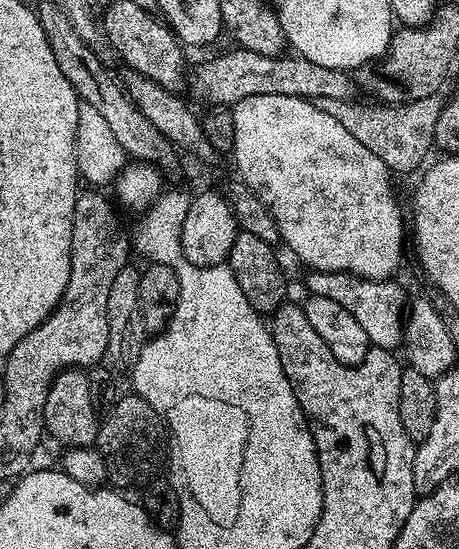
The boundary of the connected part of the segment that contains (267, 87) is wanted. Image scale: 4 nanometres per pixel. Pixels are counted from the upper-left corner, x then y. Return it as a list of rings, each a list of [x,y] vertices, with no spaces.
[[[234,48],[234,53],[223,57],[213,57],[202,65],[192,66],[191,76],[187,81],[190,89],[206,106],[228,105],[230,107],[247,99],[251,95],[287,95],[303,97],[316,103],[319,99],[350,100],[355,93],[355,81],[346,70],[335,67],[319,67],[311,59],[296,55],[268,57],[259,55],[250,49]]]

